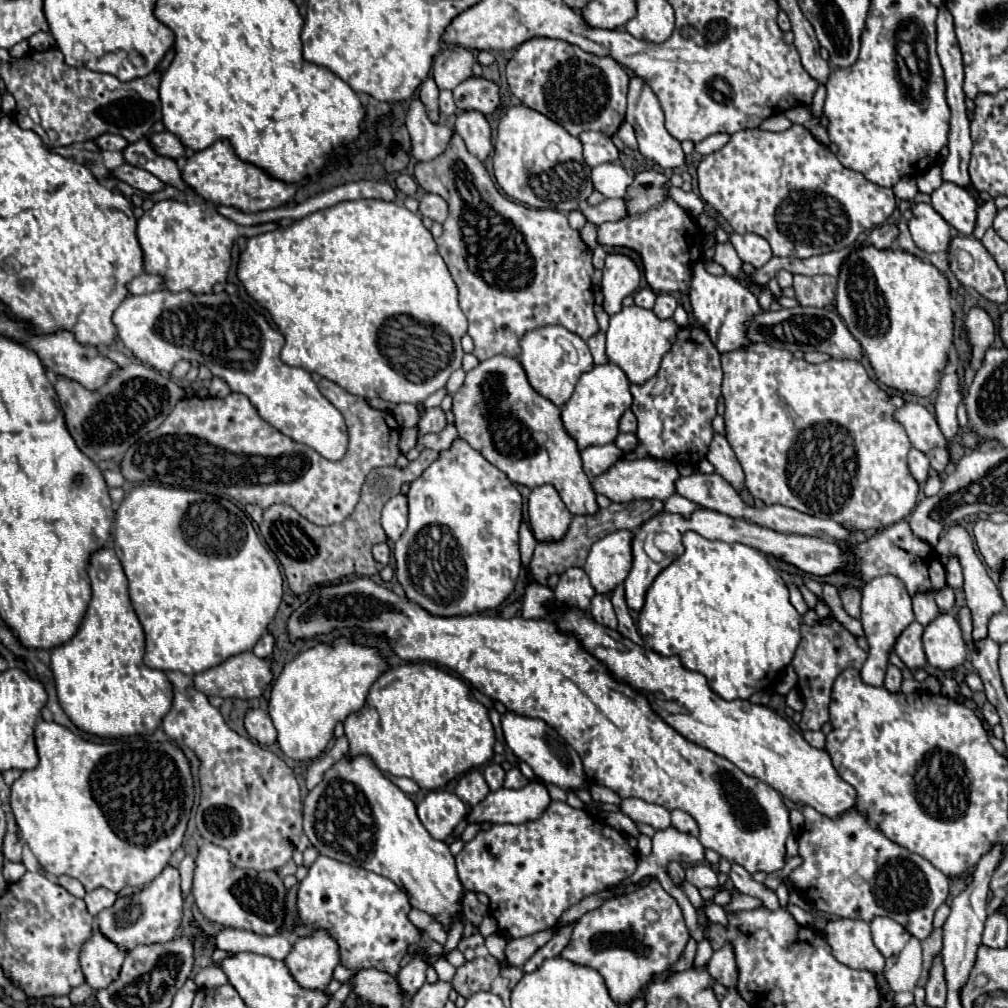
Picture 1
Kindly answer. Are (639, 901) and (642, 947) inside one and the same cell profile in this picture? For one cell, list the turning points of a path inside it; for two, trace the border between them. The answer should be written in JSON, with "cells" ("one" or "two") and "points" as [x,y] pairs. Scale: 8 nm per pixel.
{"cells":"one","points":[[638,925]]}

